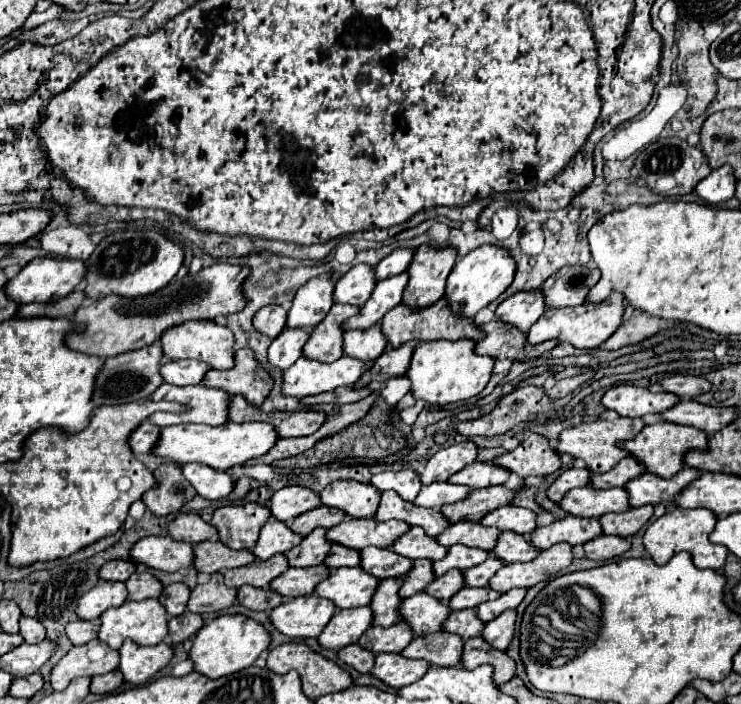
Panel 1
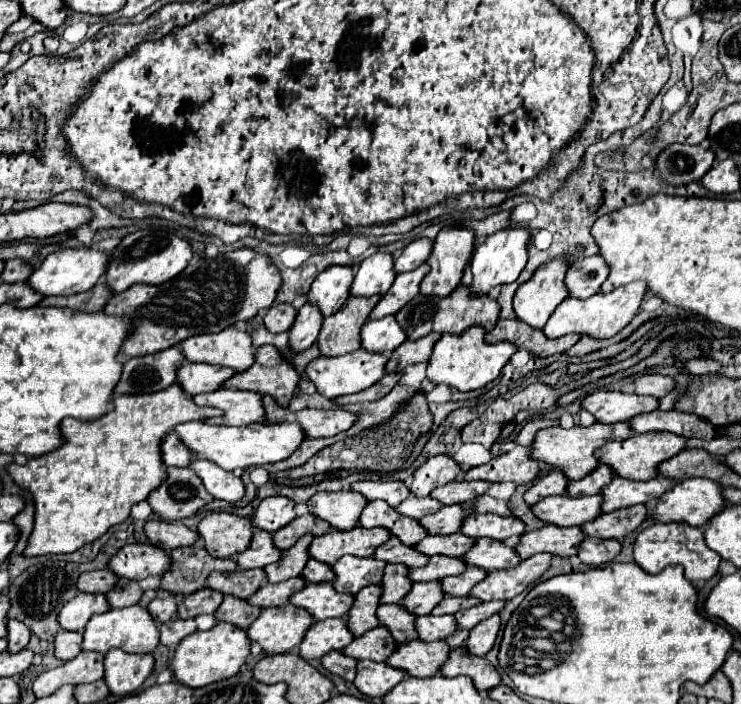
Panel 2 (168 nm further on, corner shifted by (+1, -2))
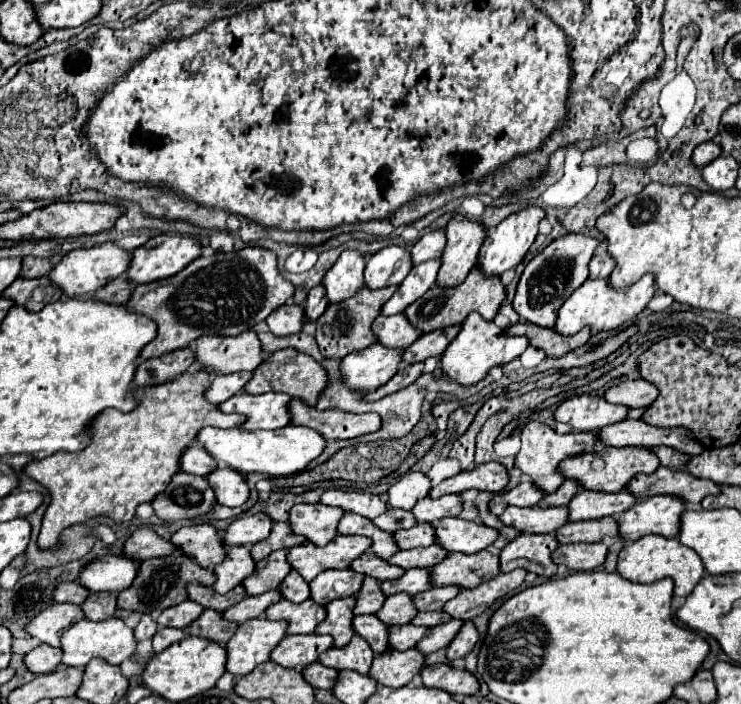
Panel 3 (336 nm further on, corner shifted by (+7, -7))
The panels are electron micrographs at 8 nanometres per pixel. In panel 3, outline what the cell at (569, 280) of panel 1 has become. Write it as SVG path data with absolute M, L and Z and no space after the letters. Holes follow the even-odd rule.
M601 242L589 262L589 272L591 272L591 280L597 280L597 278L609 278L609 274L613 272L615 268L615 260L609 256L607 252L607 246L605 242Z

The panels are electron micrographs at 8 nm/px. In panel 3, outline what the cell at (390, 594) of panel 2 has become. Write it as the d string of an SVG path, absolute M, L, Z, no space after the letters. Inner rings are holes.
M365 578L363 584L361 584L361 590L355 596L355 600L357 600L357 604L353 608L355 616L359 616L359 614L375 614L385 602L385 594L381 594L379 582L375 578Z

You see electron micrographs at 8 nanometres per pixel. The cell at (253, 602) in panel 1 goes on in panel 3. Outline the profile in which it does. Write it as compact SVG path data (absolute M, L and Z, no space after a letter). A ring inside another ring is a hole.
M203 610L197 622L187 626L187 632L211 642L221 642L221 646L225 646L225 642L235 634L235 628L237 628L235 622L223 620L221 614L217 614L215 610Z

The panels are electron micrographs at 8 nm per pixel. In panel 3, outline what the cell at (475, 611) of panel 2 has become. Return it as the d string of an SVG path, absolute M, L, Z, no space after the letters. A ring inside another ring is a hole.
M449 620L447 624L439 624L439 626L435 626L435 628L429 628L427 630L427 634L421 638L421 642L417 642L417 650L421 652L421 654L431 654L431 652L435 652L435 650L439 650L439 648L445 648L453 638L455 638L455 634L457 634L457 630L461 628L461 624L463 622L457 622L457 620Z

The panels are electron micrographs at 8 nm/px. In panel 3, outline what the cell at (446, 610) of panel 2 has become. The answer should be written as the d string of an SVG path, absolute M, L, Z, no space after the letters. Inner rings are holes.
M417 612L417 616L411 620L411 624L433 628L433 626L443 624L443 622L447 622L447 620L449 620L449 616L447 616L445 612Z

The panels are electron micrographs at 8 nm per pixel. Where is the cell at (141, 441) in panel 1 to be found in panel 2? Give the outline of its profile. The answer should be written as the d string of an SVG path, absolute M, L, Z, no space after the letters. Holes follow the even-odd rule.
M171 431L163 437L161 441L161 461L163 465L179 465L179 467L187 467L191 463L191 453L187 453L187 447L179 441L177 433Z

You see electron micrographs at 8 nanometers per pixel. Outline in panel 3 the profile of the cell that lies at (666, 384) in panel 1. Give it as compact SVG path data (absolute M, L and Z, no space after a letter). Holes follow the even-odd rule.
M623 380L605 390L603 398L611 404L623 404L629 408L645 408L657 398L657 388L645 380Z

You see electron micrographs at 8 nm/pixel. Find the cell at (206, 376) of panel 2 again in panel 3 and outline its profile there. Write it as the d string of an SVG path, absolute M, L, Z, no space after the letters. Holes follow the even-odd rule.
M235 372L235 374L227 374L227 376L217 376L205 394L209 396L209 402L221 404L221 402L229 400L231 396L243 392L245 384L251 378L253 378L253 372Z

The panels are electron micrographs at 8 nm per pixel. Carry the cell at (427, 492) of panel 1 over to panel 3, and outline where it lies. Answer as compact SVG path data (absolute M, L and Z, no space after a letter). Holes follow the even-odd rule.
M387 508L381 516L373 518L373 524L375 524L379 530L385 530L385 532L389 532L389 534L393 534L393 532L397 532L397 530L403 530L403 528L415 526L411 512L405 512L405 510L389 510L389 508Z

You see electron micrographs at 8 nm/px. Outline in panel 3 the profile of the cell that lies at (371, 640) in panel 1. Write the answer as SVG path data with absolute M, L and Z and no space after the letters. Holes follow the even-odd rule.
M353 636L351 642L343 648L329 648L319 656L319 662L327 668L335 670L357 670L359 674L367 674L371 668L373 650L363 638Z

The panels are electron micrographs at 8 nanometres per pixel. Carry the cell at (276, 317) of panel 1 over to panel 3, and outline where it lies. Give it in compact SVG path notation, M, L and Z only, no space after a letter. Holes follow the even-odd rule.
M285 304L281 308L277 308L269 318L267 324L271 328L273 334L277 336L289 336L289 334L297 334L303 332L305 326L305 308L299 304Z

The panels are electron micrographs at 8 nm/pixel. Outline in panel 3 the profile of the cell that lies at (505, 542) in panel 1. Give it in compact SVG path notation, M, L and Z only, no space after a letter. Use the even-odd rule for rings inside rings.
M481 550L477 554L453 552L449 558L429 568L429 578L433 586L457 586L465 590L495 578L499 572L499 556L489 550Z

